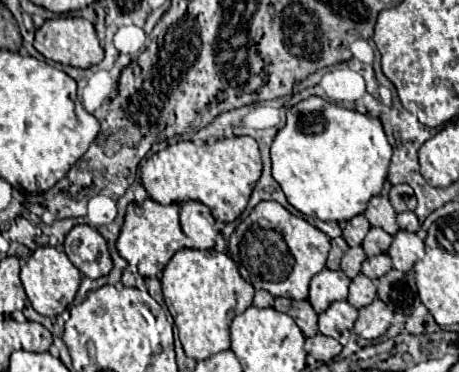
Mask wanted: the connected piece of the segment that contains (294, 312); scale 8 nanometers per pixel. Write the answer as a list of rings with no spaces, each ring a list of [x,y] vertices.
[[[278,297],[274,309],[290,315],[306,337],[312,337],[318,333],[318,313],[312,309],[308,301],[294,301],[288,297]]]

